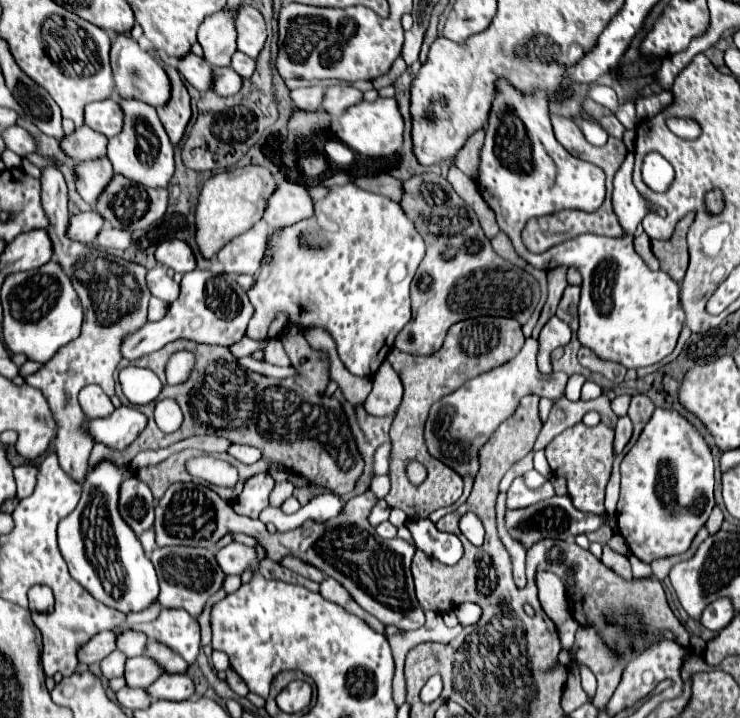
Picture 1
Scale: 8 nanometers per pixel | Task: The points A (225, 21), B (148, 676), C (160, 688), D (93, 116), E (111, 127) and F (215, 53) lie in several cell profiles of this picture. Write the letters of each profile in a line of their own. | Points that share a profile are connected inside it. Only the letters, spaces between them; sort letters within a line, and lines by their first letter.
A F
B
C
D E

